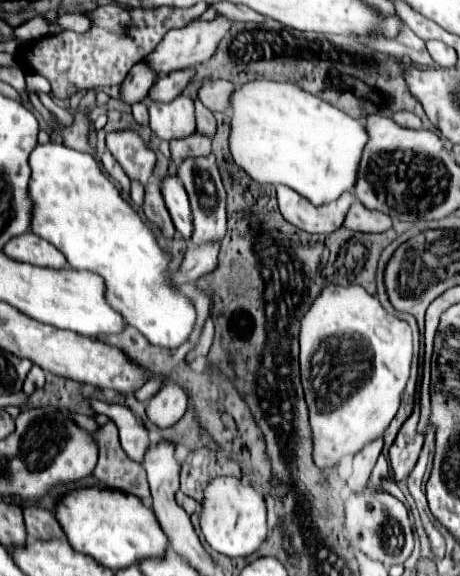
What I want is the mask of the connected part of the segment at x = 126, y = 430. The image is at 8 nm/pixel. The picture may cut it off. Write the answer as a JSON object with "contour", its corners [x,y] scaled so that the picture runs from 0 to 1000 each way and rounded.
{"contour":[[[196,694],[196,708],[213,719],[235,722],[261,747],[261,771],[270,778],[270,785],[278,788],[283,799],[304,802],[313,795],[313,785],[326,774],[322,764],[322,747],[313,743],[313,736],[287,719],[283,708],[274,705],[257,705],[257,701],[230,701],[217,694]]]}

